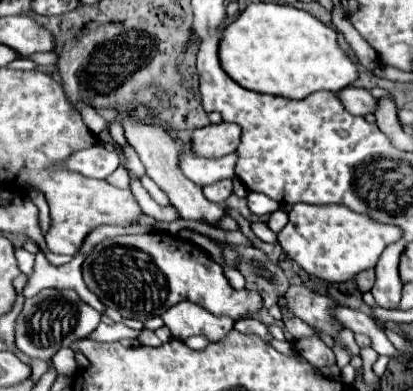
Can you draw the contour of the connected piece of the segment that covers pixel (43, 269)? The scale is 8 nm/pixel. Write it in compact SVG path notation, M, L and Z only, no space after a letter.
M39 251L35 255L35 267L33 267L33 273L29 277L29 283L25 287L25 297L33 297L37 295L41 289L73 289L77 291L79 299L87 305L91 305L93 309L97 309L99 313L103 313L105 305L87 289L87 285L83 283L81 279L81 263L83 263L83 255L75 255L75 259L67 265L61 265L61 267L55 267L51 263L47 263L45 255Z

